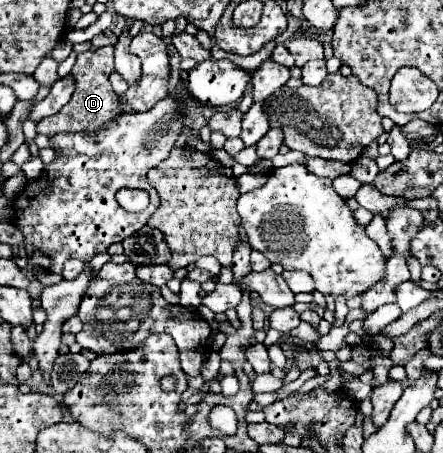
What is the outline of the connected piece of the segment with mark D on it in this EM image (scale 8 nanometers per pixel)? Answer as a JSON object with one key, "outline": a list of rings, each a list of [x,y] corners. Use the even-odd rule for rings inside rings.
{"outline":[[[114,45],[100,47],[96,51],[86,51],[78,53],[76,63],[72,67],[72,77],[74,77],[74,93],[72,99],[56,113],[50,117],[44,117],[42,121],[36,123],[36,131],[40,135],[46,135],[48,139],[56,137],[58,133],[86,133],[92,135],[102,125],[108,125],[120,115],[120,99],[114,93],[110,85],[110,73],[114,71]]]}

